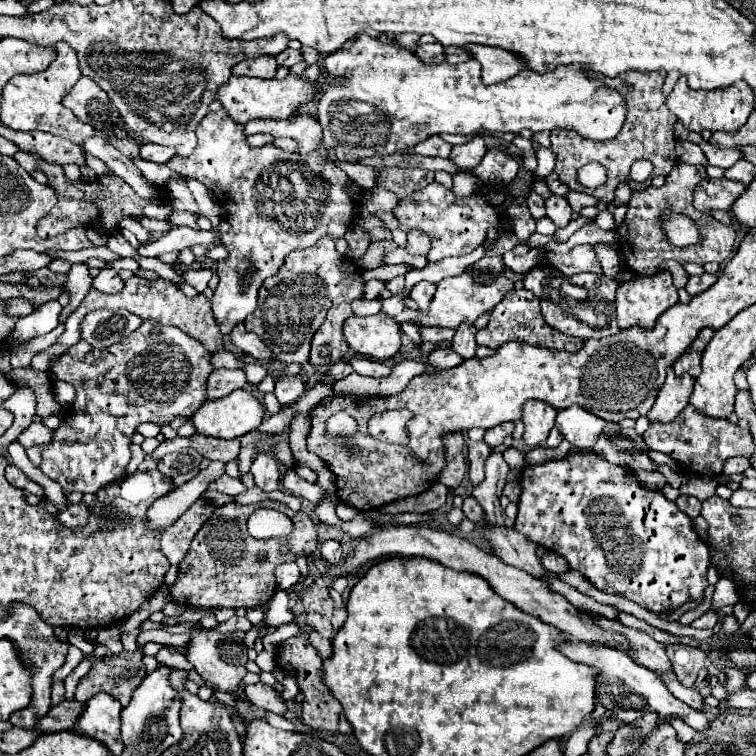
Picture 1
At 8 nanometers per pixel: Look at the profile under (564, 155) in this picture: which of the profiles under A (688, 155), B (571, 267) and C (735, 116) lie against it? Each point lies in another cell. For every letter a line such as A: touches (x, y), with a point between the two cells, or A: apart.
A: touches (675, 151)
B: apart
C: touches (670, 109)

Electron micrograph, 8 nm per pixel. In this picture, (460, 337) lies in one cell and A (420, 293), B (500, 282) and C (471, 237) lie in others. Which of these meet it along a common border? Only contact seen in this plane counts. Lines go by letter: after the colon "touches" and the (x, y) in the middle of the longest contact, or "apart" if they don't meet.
A: apart
B: touches (465, 321)
C: apart

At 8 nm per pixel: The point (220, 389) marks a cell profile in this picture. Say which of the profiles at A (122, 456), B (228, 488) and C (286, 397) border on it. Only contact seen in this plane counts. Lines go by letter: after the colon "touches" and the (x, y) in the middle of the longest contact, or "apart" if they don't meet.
A: touches (207, 382)
B: apart
C: apart

